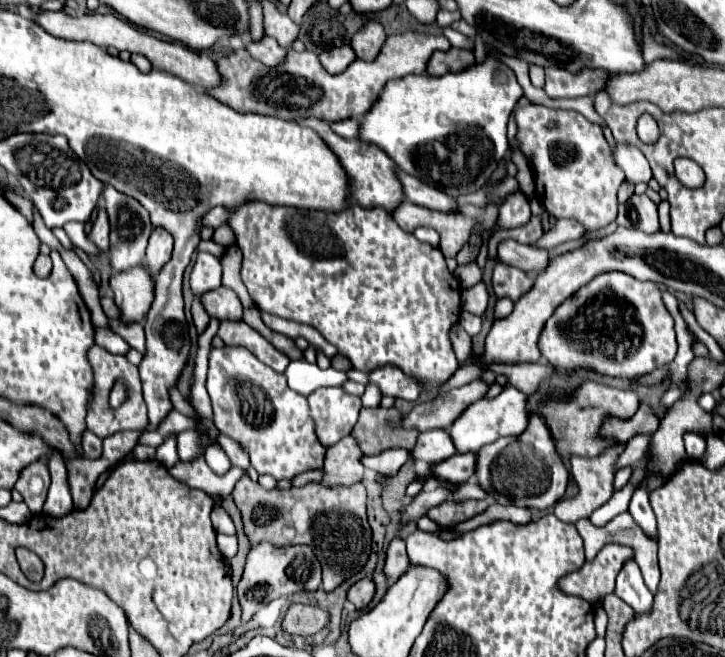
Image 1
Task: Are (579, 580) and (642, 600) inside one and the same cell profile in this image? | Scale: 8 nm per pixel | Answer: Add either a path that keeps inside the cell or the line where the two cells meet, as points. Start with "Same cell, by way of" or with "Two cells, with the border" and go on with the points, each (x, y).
Two cells, with the border (615, 594), (616, 579), (617, 576), (621, 573), (622, 567), (624, 567), (625, 562), (635, 560)

